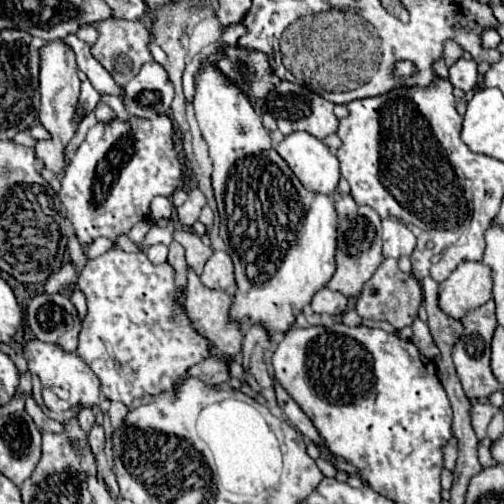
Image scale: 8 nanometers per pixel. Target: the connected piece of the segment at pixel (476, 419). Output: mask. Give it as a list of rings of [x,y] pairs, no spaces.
[[[472,403],[472,411],[470,411],[470,417],[472,417],[472,429],[476,433],[478,439],[484,439],[486,437],[486,427],[488,423],[492,421],[492,417],[496,415],[496,407],[488,405],[488,403]]]

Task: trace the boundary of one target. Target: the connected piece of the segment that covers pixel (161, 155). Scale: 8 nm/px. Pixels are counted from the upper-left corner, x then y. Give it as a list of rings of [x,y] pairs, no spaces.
[[[156,115],[152,119],[130,117],[128,121],[112,119],[108,123],[98,121],[66,167],[60,199],[78,241],[86,247],[98,235],[114,239],[120,233],[128,233],[140,219],[148,219],[152,199],[156,195],[170,197],[180,181],[182,165],[174,149],[174,125],[168,115]]]

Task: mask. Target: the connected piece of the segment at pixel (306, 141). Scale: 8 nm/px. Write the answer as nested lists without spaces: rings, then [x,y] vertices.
[[[296,131],[286,135],[276,151],[306,189],[324,195],[336,191],[340,167],[336,155],[324,145],[324,141],[306,131]]]

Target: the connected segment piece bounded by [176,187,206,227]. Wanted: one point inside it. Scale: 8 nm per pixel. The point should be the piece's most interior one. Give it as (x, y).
(188, 214)

